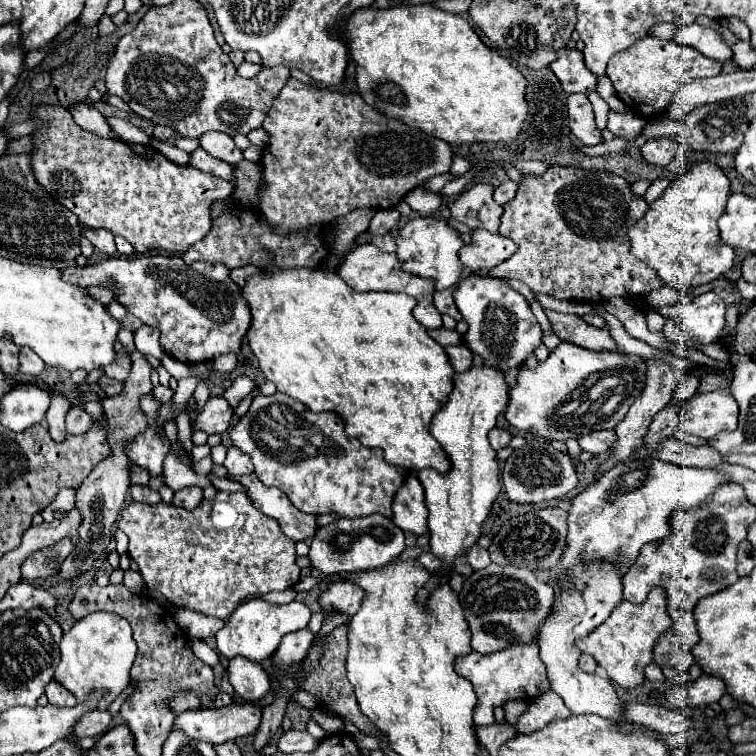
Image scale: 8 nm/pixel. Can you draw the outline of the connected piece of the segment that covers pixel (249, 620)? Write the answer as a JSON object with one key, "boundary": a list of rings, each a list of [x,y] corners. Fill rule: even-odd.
{"boundary":[[[252,598],[248,602],[242,602],[232,612],[232,616],[226,620],[224,628],[216,634],[218,652],[224,654],[228,660],[236,658],[236,656],[244,656],[252,662],[262,662],[276,652],[284,634],[304,630],[310,622],[310,616],[312,616],[310,608],[298,600],[284,604],[284,606],[278,606],[278,604],[264,602],[260,598]]]}

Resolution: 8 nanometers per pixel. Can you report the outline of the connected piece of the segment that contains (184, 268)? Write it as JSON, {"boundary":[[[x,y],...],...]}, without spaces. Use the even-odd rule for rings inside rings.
{"boundary":[[[148,254],[138,258],[110,258],[84,268],[64,268],[64,280],[80,286],[106,284],[108,278],[120,286],[116,300],[144,324],[158,328],[162,332],[160,342],[164,352],[180,362],[200,364],[220,354],[236,354],[250,328],[250,308],[224,264],[186,264],[172,254]]]}

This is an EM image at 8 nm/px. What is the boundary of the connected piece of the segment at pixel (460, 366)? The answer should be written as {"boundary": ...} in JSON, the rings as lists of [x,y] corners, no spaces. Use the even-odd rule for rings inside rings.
{"boundary":[[[458,344],[458,346],[448,346],[446,354],[450,358],[450,364],[454,366],[456,372],[466,372],[472,368],[472,360],[474,354],[466,348],[466,344]]]}

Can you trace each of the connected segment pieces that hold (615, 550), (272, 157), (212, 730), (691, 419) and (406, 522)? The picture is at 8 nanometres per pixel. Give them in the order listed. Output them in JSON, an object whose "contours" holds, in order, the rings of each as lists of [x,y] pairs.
{"contours":[[[[654,456],[630,458],[628,462],[614,466],[572,500],[568,514],[568,548],[560,566],[548,570],[546,582],[554,588],[554,592],[558,592],[554,578],[578,558],[606,558],[616,562],[618,570],[626,574],[626,568],[636,560],[644,544],[672,534],[672,512],[680,508],[692,510],[706,506],[716,490],[728,482],[730,478],[720,470],[676,466]]],[[[290,78],[288,84],[282,88],[280,96],[276,98],[274,106],[272,106],[272,112],[266,116],[262,128],[268,132],[270,136],[270,142],[268,146],[264,148],[262,152],[262,190],[260,190],[260,202],[262,202],[262,214],[266,216],[268,224],[272,226],[274,234],[280,234],[280,236],[290,236],[294,232],[300,232],[304,230],[304,226],[324,226],[324,224],[330,224],[334,218],[338,216],[344,216],[356,208],[372,208],[372,210],[388,210],[388,208],[394,208],[412,188],[424,184],[428,178],[436,176],[436,174],[444,174],[450,170],[450,164],[452,164],[452,146],[444,140],[438,140],[438,138],[430,138],[426,132],[420,132],[418,128],[408,128],[406,124],[402,124],[400,120],[390,120],[386,118],[384,114],[380,114],[378,110],[374,110],[370,104],[364,102],[364,98],[358,94],[358,92],[334,92],[334,90],[328,90],[328,88],[314,88],[314,86],[308,86],[308,84],[302,84],[298,82],[296,78]]],[[[234,702],[230,706],[224,708],[198,708],[198,710],[184,710],[176,722],[174,722],[174,730],[180,730],[186,734],[186,738],[190,740],[204,740],[210,744],[224,744],[228,740],[236,740],[242,736],[248,736],[252,732],[258,730],[260,726],[260,718],[262,718],[262,710],[256,704],[250,702]]],[[[730,392],[696,394],[682,410],[680,428],[710,440],[718,432],[732,432],[738,424],[738,404]]],[[[408,476],[408,480],[396,492],[392,512],[392,522],[400,530],[412,532],[416,536],[428,534],[428,510],[424,500],[424,488],[416,476]]]]}

